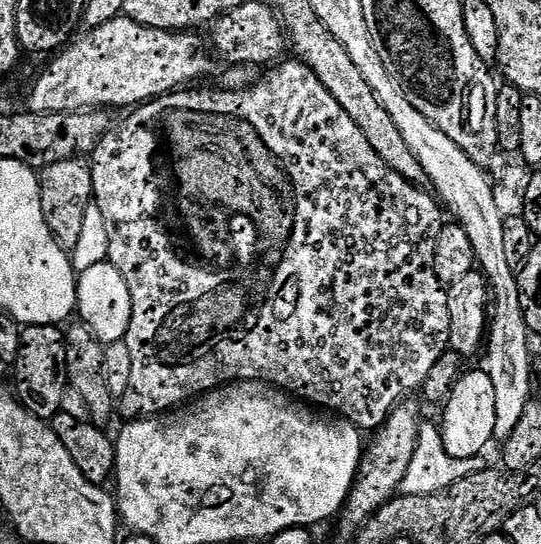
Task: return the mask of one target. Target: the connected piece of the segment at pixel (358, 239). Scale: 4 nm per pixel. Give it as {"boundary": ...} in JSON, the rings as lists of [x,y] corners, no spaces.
{"boundary":[[[301,61],[295,63],[280,62],[252,91],[191,91],[195,89],[180,89],[170,95],[160,95],[159,98],[150,100],[132,110],[131,115],[123,124],[112,129],[89,156],[89,166],[91,168],[91,189],[93,192],[93,202],[97,208],[101,209],[101,214],[105,219],[105,230],[108,233],[108,253],[107,258],[110,263],[125,277],[125,285],[129,285],[129,297],[131,298],[131,320],[127,330],[125,348],[127,355],[131,358],[131,372],[127,375],[127,391],[121,395],[121,415],[123,411],[124,420],[134,421],[158,416],[168,409],[175,409],[184,401],[194,400],[200,395],[205,395],[216,387],[222,387],[225,383],[237,383],[241,379],[256,379],[258,383],[269,383],[273,387],[278,387],[280,391],[287,392],[288,395],[310,405],[315,409],[322,409],[327,413],[334,413],[336,416],[348,419],[354,427],[362,429],[364,432],[374,432],[383,426],[392,411],[408,398],[410,391],[418,392],[426,381],[427,374],[433,369],[440,357],[449,350],[451,342],[451,330],[449,329],[449,301],[447,300],[447,287],[440,283],[435,272],[435,246],[437,237],[445,225],[443,219],[444,208],[440,200],[434,194],[416,187],[405,177],[401,177],[365,141],[365,133],[357,129],[357,121],[337,105],[337,97],[321,85],[317,73],[309,69]]]}

